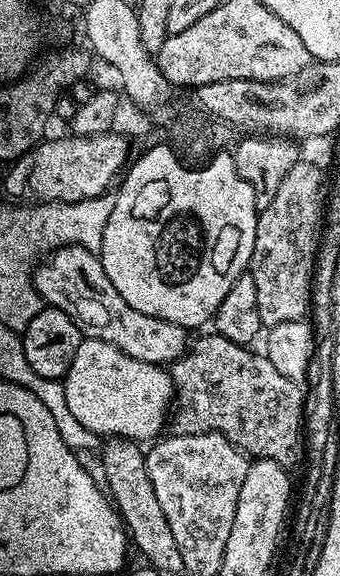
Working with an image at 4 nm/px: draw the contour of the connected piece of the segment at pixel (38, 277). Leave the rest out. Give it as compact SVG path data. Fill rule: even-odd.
M69 244L50 252L33 269L33 285L48 307L66 312L71 322L79 326L82 337L103 340L131 354L131 358L139 358L139 362L169 366L191 347L190 329L163 318L151 318L151 314L139 314L135 306L127 306L123 294L111 286L100 255L83 246Z

